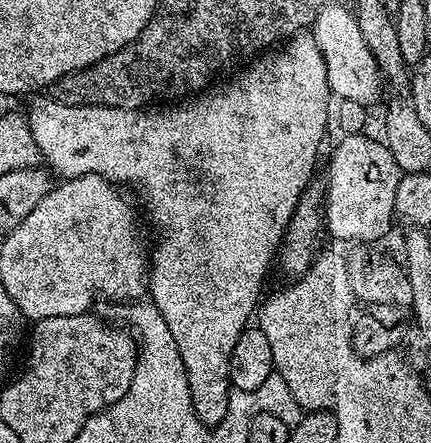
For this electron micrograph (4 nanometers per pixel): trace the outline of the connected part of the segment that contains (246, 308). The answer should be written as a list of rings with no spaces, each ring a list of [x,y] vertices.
[[[298,32],[288,38],[280,47],[274,48],[272,51],[262,52],[256,60],[249,64],[253,63],[254,65],[247,66],[234,81],[227,82],[222,89],[215,90],[216,88],[214,88],[212,91],[206,92],[204,95],[194,96],[184,103],[177,103],[172,107],[161,107],[156,111],[103,109],[100,107],[76,109],[70,105],[59,105],[56,101],[49,99],[46,100],[46,105],[37,105],[30,113],[27,113],[31,135],[34,137],[40,160],[58,178],[72,179],[85,175],[97,175],[117,187],[130,185],[137,192],[137,197],[141,200],[141,205],[145,208],[150,223],[153,224],[153,233],[157,236],[157,246],[153,249],[153,266],[150,269],[148,266],[147,269],[147,293],[148,296],[153,296],[152,308],[160,311],[167,323],[167,331],[171,331],[171,337],[175,339],[175,347],[183,359],[183,367],[187,375],[189,394],[193,404],[193,414],[198,417],[203,425],[210,427],[220,426],[229,416],[231,406],[231,386],[229,384],[231,347],[235,347],[235,339],[239,339],[241,332],[250,324],[249,316],[252,313],[254,316],[255,310],[258,308],[257,296],[260,295],[261,284],[265,281],[265,272],[268,271],[272,261],[274,264],[285,240],[285,229],[289,225],[291,215],[301,201],[303,194],[308,190],[305,188],[308,187],[309,180],[313,177],[313,164],[317,161],[317,148],[320,147],[321,140],[325,137],[325,120],[330,120],[331,117],[331,94],[325,74],[325,60],[319,51],[317,42],[308,32]]]

